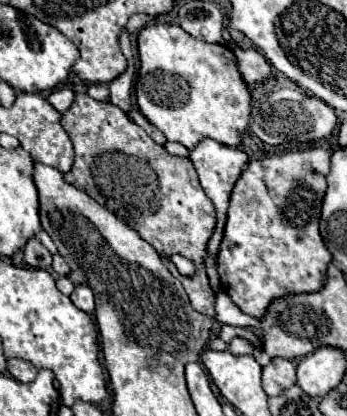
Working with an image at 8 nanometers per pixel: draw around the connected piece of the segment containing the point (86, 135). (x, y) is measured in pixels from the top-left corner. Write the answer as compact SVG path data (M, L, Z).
M77 93L75 103L63 113L63 129L69 133L75 147L75 161L65 181L89 193L95 201L107 205L123 221L137 229L159 253L179 253L195 265L195 275L183 277L173 263L165 263L169 271L183 283L195 311L213 317L215 295L205 275L205 249L215 227L215 207L207 199L197 171L187 157L169 155L165 147L157 145L125 111L113 103L89 99Z

